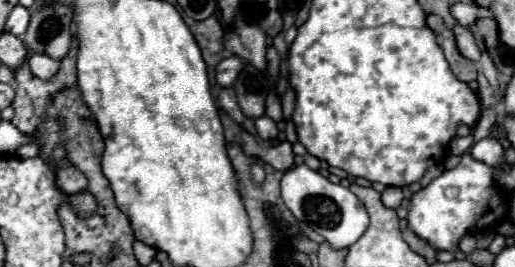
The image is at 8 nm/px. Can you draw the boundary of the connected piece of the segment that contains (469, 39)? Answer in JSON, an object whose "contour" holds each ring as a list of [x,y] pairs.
{"contour":[[[455,24],[455,26],[453,26],[453,32],[455,32],[455,38],[457,38],[459,52],[461,52],[465,58],[477,62],[479,56],[481,56],[481,52],[479,52],[479,48],[477,48],[477,44],[475,44],[473,32],[471,32],[469,28],[461,26],[461,24]]]}

